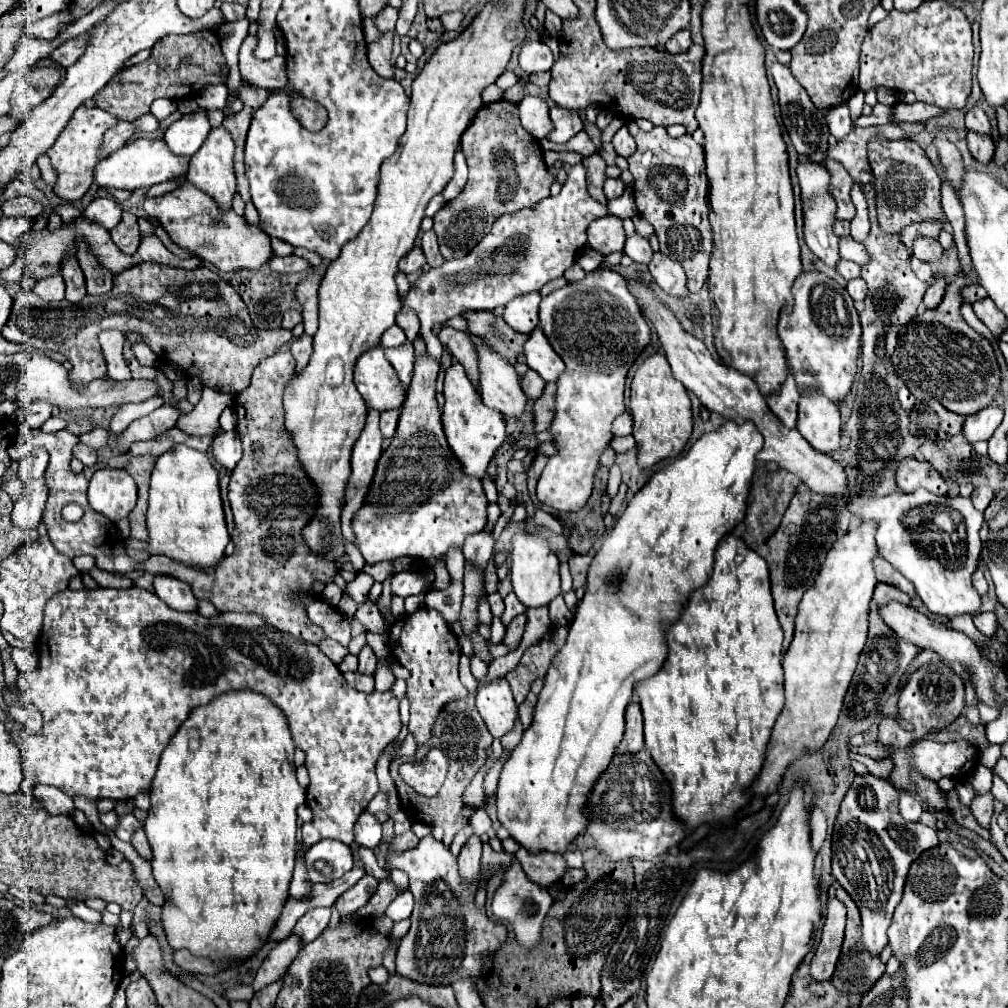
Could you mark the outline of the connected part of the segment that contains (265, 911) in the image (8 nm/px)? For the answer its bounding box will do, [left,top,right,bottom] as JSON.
[143,690,305,968]

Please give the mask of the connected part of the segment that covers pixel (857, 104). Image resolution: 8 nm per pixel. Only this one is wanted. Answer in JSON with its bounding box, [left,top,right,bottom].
[847,90,865,124]

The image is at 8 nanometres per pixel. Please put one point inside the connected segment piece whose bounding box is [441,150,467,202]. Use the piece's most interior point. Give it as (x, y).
(458, 181)

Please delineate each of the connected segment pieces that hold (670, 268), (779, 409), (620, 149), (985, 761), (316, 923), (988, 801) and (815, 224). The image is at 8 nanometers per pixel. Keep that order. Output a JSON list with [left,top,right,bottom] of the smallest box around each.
[[649,252,689,298],[765,372,799,428],[613,124,635,158],[980,745,1001,769],[291,908,331,946],[969,792,993,830],[797,160,841,268]]

